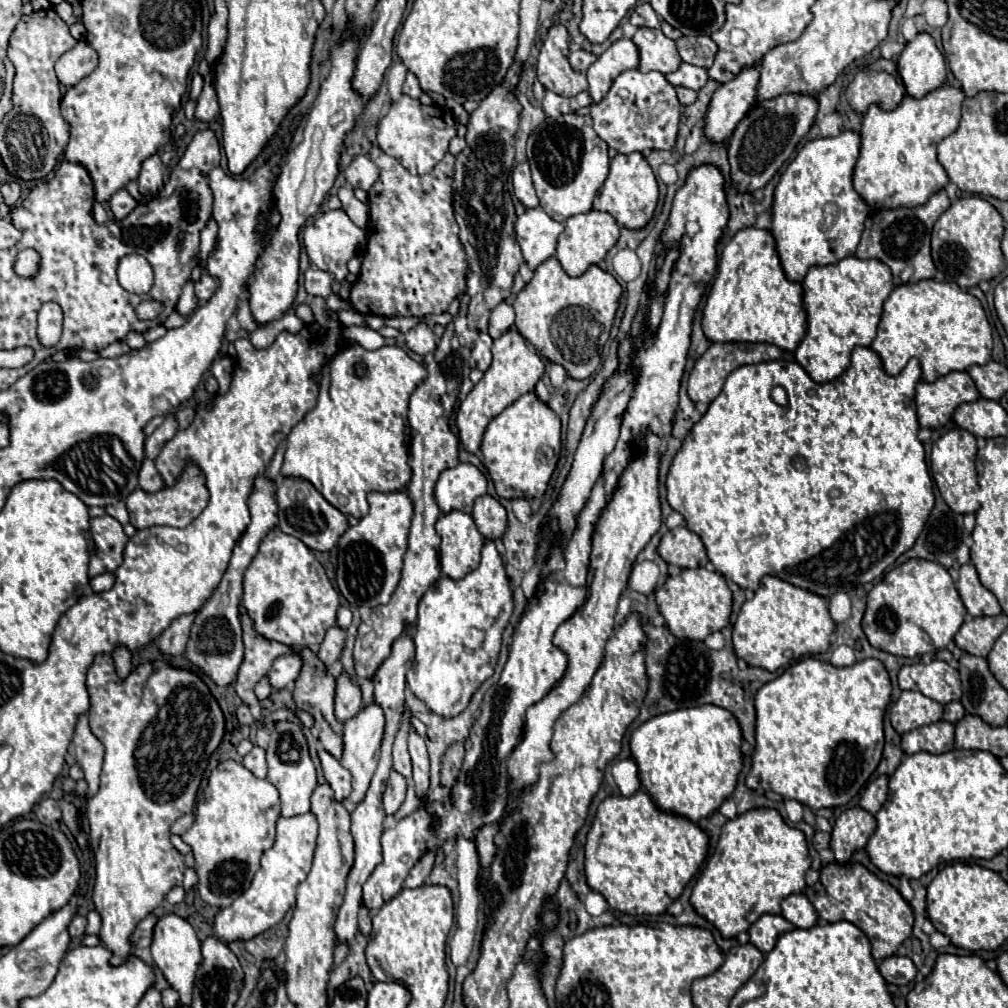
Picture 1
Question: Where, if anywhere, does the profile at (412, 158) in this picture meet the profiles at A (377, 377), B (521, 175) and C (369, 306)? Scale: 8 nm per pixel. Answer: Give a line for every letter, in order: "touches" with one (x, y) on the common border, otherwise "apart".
A: apart
B: apart
C: touches (404, 166)

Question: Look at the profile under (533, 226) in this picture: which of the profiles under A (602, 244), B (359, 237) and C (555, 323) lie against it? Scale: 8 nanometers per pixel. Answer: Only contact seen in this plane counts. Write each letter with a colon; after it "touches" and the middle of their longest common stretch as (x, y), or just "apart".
A: touches (557, 239)
B: apart
C: touches (542, 262)

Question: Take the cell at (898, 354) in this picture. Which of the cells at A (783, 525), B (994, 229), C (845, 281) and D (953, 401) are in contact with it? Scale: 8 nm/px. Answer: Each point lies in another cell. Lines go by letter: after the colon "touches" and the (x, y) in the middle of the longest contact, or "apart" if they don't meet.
A: touches (904, 365)
B: touches (956, 283)
C: touches (880, 315)
D: touches (944, 374)

